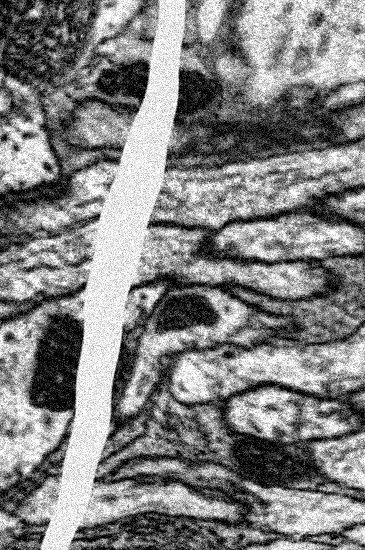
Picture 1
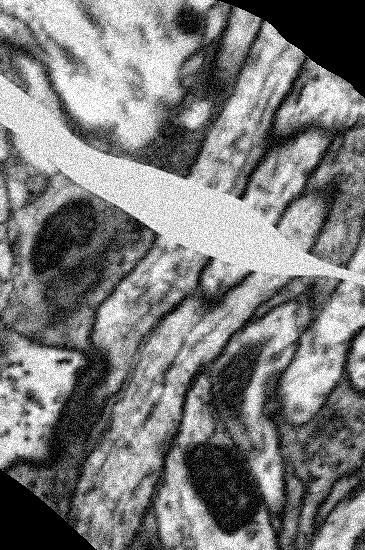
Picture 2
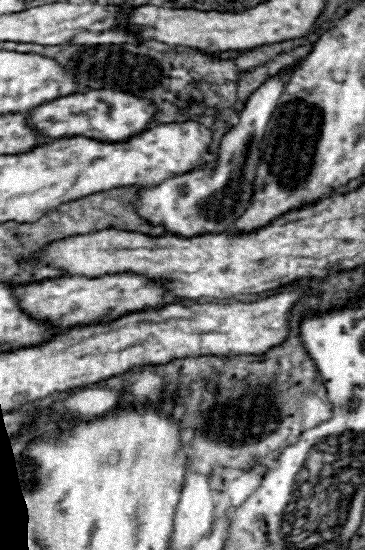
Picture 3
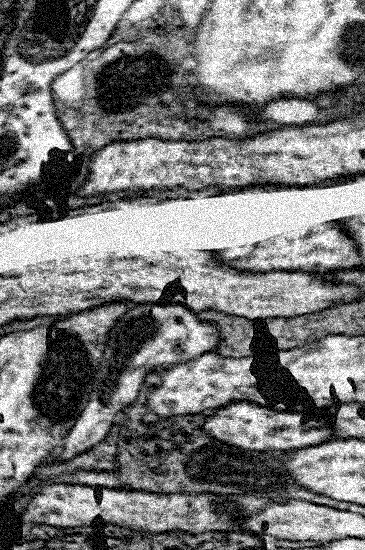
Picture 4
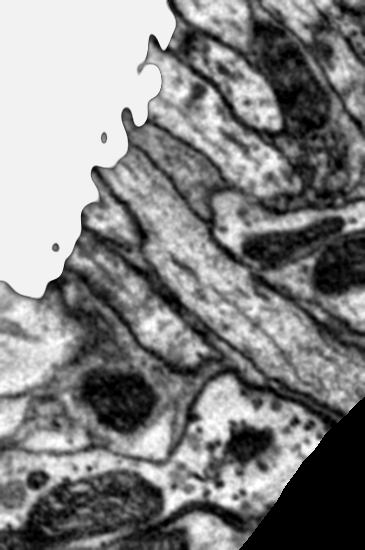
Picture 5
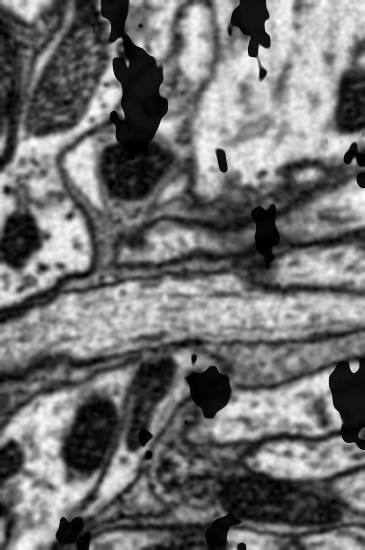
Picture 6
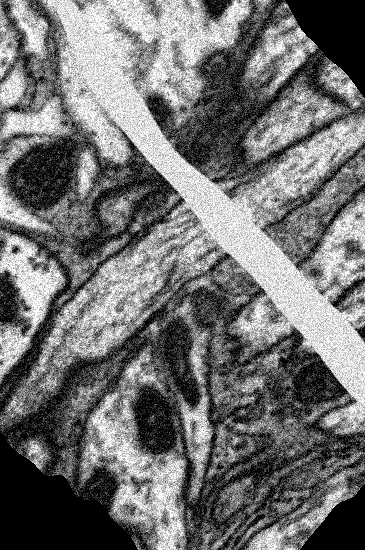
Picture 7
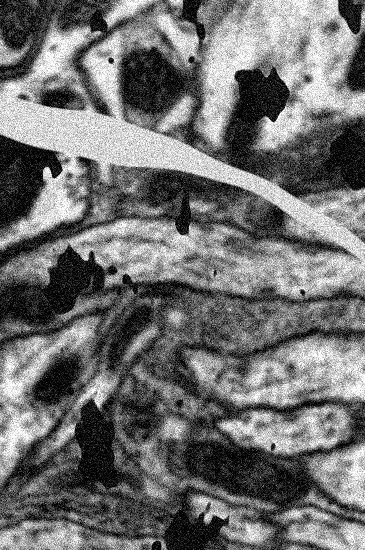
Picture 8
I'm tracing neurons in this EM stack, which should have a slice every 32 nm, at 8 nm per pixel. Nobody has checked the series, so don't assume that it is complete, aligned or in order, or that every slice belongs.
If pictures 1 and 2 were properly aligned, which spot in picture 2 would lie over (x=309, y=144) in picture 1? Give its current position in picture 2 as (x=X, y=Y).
(x=209, y=121)

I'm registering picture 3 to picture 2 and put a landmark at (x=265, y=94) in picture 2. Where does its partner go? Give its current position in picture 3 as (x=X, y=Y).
(x=38, y=365)

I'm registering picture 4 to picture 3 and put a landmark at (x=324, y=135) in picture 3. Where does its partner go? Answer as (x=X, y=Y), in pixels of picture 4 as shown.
(x=32, y=379)

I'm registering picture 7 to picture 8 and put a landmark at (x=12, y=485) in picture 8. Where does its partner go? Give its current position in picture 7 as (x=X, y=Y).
(x=195, y=543)

